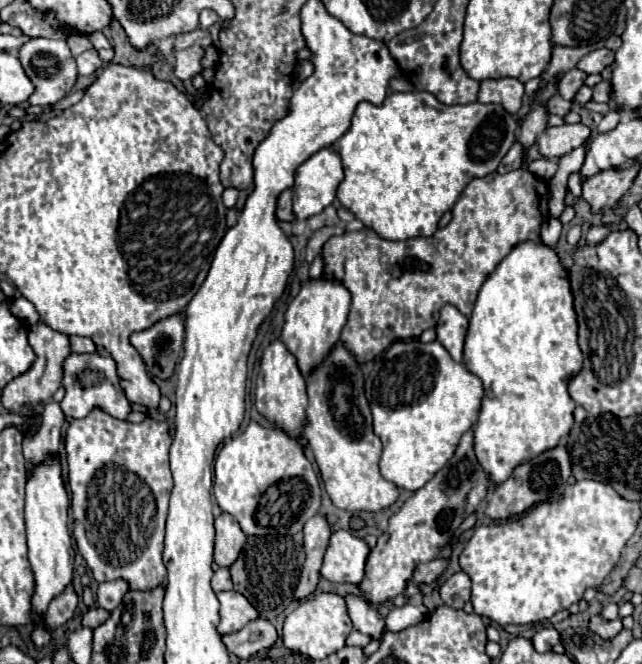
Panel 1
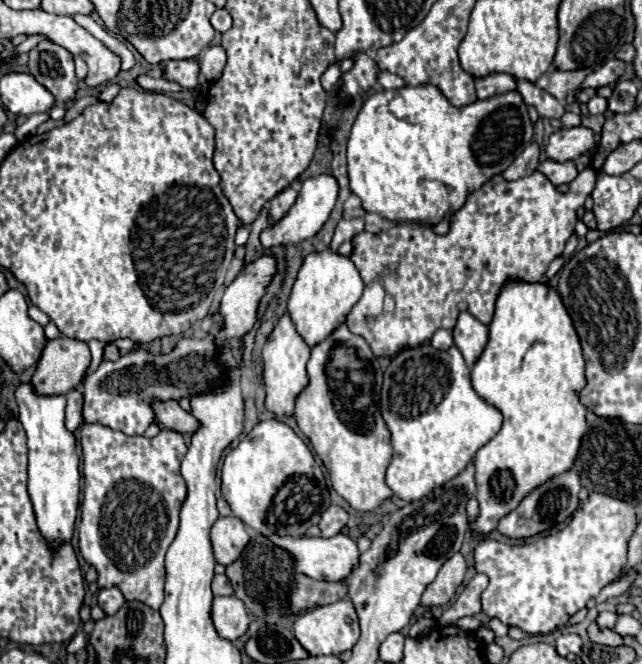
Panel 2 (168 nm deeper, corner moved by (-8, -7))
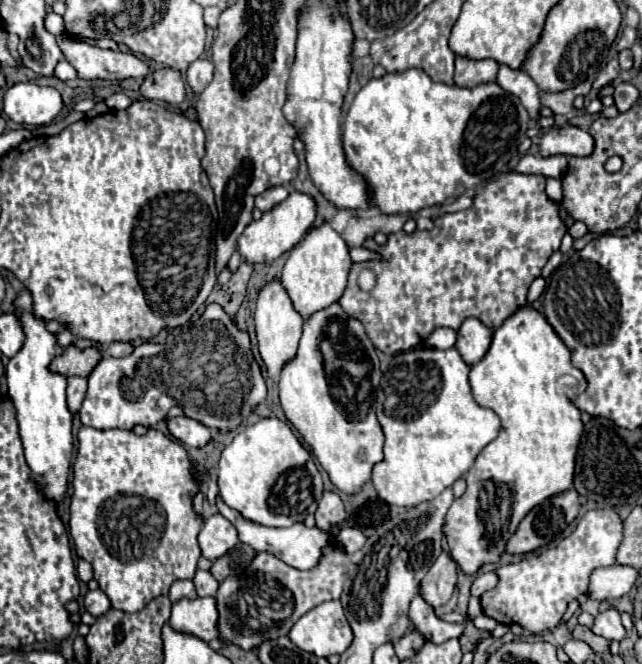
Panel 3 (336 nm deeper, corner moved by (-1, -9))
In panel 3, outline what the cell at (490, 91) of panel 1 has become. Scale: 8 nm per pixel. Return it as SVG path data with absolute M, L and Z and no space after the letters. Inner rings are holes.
M456 57L456 73L454 81L458 87L476 87L482 83L494 83L498 75L498 63L494 59L472 61L464 57Z

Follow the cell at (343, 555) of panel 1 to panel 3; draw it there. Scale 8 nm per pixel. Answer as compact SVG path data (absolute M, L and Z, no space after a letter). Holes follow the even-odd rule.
M218 499L218 503L216 503L216 507L218 507L218 511L238 529L238 537L240 537L242 543L254 545L256 551L266 551L266 553L278 557L280 561L284 561L286 565L296 567L296 569L302 569L302 571L316 567L316 565L320 563L322 555L324 555L322 549L326 549L326 547L332 543L332 537L330 537L326 531L320 531L320 529L316 529L316 527L308 529L308 527L302 525L302 523L292 525L292 527L286 527L286 529L264 527L264 525L254 525L252 521L246 521L238 511L230 509L230 507L228 507L224 501L220 501L220 499Z

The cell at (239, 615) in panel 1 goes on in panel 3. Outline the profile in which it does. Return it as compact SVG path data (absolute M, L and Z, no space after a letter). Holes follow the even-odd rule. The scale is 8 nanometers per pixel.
M198 597L194 601L182 599L172 605L170 625L182 633L192 633L202 637L204 641L212 641L220 635L218 623L218 609L214 597Z

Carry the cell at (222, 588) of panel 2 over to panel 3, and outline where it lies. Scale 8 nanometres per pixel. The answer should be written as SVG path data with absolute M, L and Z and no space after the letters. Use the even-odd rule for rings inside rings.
M200 569L194 575L194 585L196 585L196 591L200 597L206 597L206 595L214 597L218 593L218 587L220 587L220 583L212 577L210 571L200 571Z

